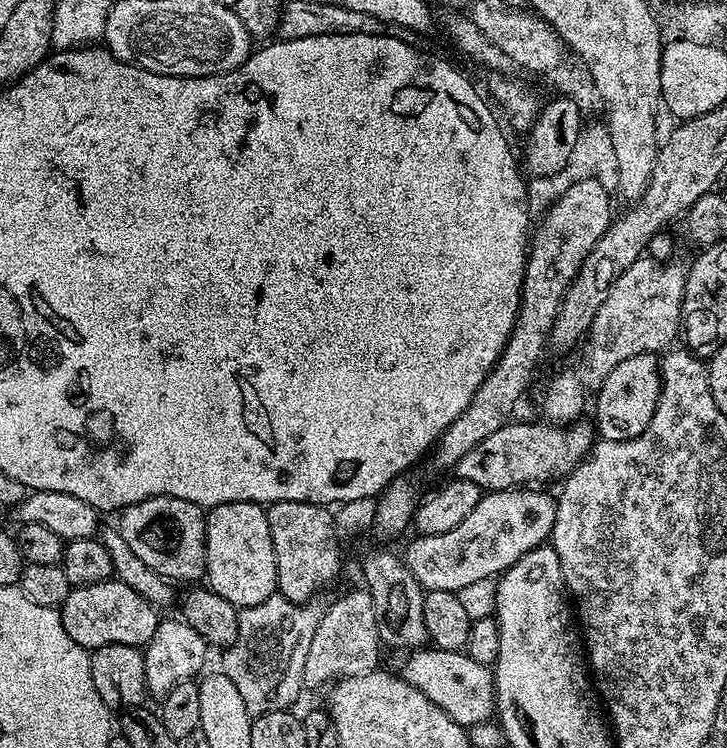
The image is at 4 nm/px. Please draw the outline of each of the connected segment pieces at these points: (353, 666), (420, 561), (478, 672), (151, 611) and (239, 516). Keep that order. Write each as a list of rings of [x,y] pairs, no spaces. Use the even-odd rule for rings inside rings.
[[[348,592],[341,598],[340,608],[332,604],[321,611],[310,654],[306,654],[304,684],[307,687],[320,688],[323,684],[328,686],[343,680],[346,676],[362,676],[379,665],[376,663],[380,660],[382,641],[375,630],[370,630],[370,612],[365,601],[361,600],[356,600],[355,594]]]
[[[513,486],[501,492],[484,492],[478,506],[474,506],[470,515],[462,518],[462,522],[458,522],[454,530],[446,530],[446,534],[437,536],[417,535],[416,540],[410,541],[408,549],[402,552],[402,559],[421,588],[428,592],[446,590],[457,593],[472,582],[499,577],[507,568],[514,566],[518,558],[541,547],[552,535],[552,527],[556,521],[556,500],[544,492],[535,492],[534,489],[532,486]]]
[[[435,646],[426,648],[413,651],[409,655],[412,657],[405,662],[404,669],[402,669],[404,680],[410,686],[422,690],[422,694],[426,694],[426,698],[430,698],[430,702],[434,702],[434,706],[446,710],[446,714],[450,714],[450,718],[454,718],[454,722],[458,722],[465,730],[472,730],[475,724],[484,724],[488,719],[493,719],[496,711],[496,682],[493,669],[489,665],[475,661],[464,650],[447,652]]]
[[[115,578],[73,588],[58,611],[62,626],[66,626],[66,634],[70,634],[74,642],[89,650],[111,644],[135,648],[147,646],[150,638],[154,638],[154,630],[161,621],[157,609],[150,602],[146,602],[146,598],[138,594],[138,590],[130,590],[126,582]]]
[[[226,502],[207,509],[204,522],[207,587],[237,608],[258,606],[266,598],[277,595],[274,542],[270,538],[270,522],[263,504]]]

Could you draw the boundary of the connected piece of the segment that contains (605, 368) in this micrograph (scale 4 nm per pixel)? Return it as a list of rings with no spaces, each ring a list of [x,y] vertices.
[[[651,258],[635,260],[620,277],[610,286],[610,294],[606,294],[606,302],[598,306],[598,314],[594,314],[592,329],[589,330],[584,348],[584,372],[582,380],[589,389],[599,389],[604,379],[618,366],[618,362],[626,362],[626,358],[634,358],[634,354],[650,352],[660,354],[669,347],[672,339],[681,335],[680,311],[684,301],[684,287],[688,273],[685,265],[677,262],[657,262]]]

